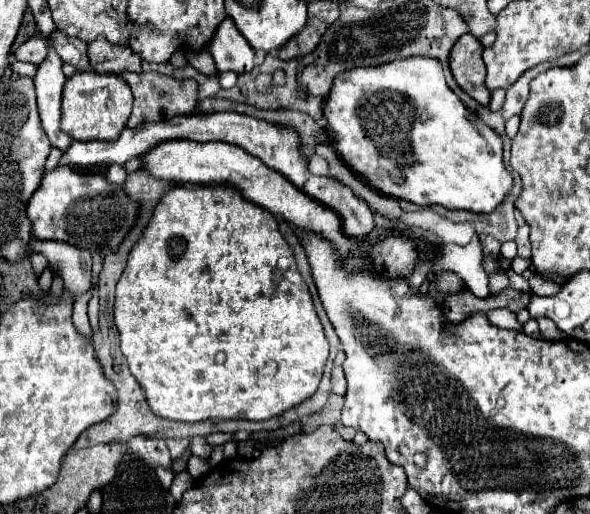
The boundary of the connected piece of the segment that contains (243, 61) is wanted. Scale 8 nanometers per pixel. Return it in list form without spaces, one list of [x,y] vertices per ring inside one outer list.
[[[225,18],[217,28],[213,40],[209,42],[209,52],[213,56],[217,72],[231,70],[243,74],[251,72],[255,66],[255,50],[241,36],[241,32],[237,32],[237,26],[231,18]]]

